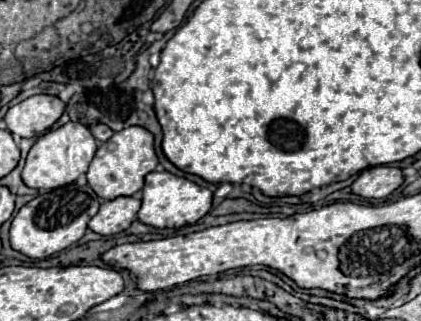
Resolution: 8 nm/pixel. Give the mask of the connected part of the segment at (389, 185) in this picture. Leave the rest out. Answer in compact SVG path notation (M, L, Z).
M378 165L362 171L352 183L352 193L366 199L386 199L404 183L402 169L390 165Z

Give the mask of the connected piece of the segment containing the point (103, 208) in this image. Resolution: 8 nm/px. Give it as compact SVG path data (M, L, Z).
M118 197L104 201L100 205L100 211L90 219L88 227L102 237L118 235L130 227L130 223L136 219L138 209L140 201L136 197Z

